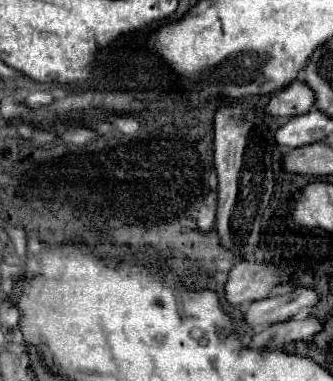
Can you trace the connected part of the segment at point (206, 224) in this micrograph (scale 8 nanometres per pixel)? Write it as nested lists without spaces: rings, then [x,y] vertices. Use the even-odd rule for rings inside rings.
[[[201,207],[197,217],[197,225],[203,233],[207,233],[213,226],[215,221],[215,207]]]

